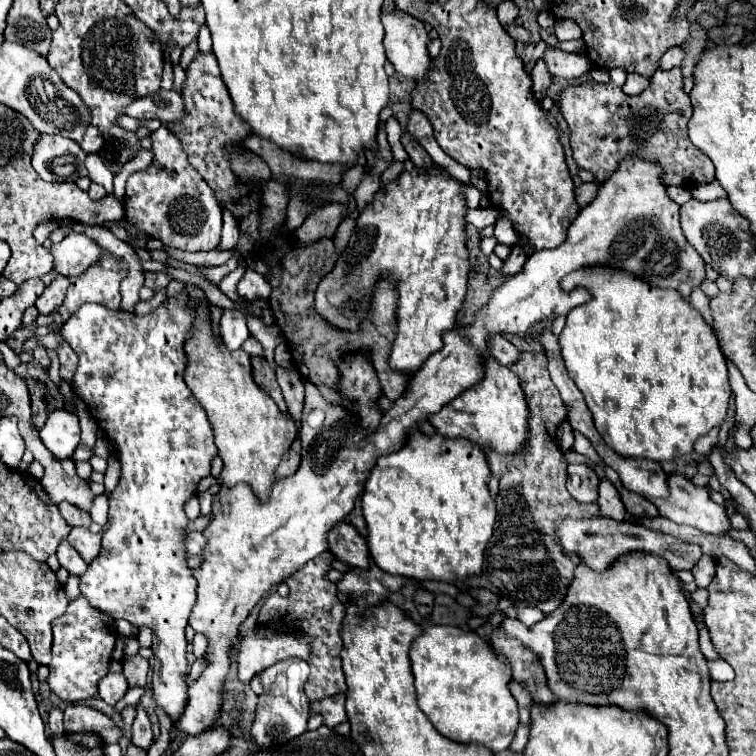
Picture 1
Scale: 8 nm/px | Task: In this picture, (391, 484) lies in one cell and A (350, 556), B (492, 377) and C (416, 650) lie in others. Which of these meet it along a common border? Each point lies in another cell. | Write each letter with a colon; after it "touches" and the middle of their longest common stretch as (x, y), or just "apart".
A: touches (367, 547)
B: touches (463, 439)
C: apart

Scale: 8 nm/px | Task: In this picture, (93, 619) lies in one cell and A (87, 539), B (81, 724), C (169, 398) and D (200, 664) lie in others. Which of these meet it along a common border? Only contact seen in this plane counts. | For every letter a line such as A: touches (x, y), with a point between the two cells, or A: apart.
A: apart
B: touches (75, 702)
C: touches (96, 607)
D: apart

